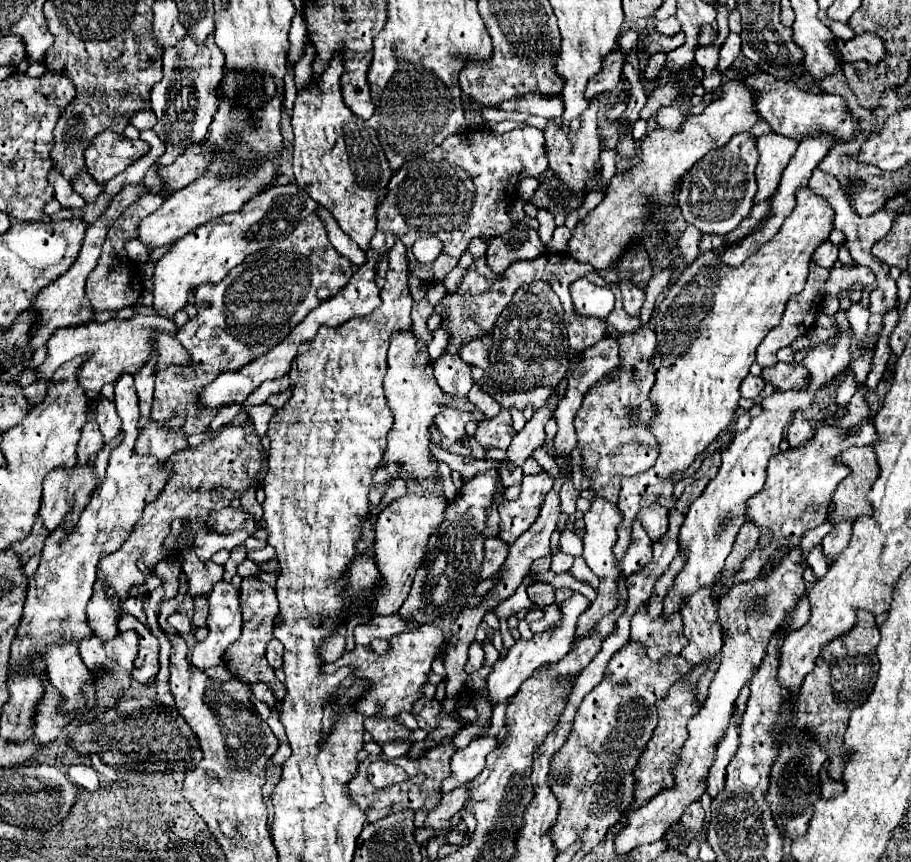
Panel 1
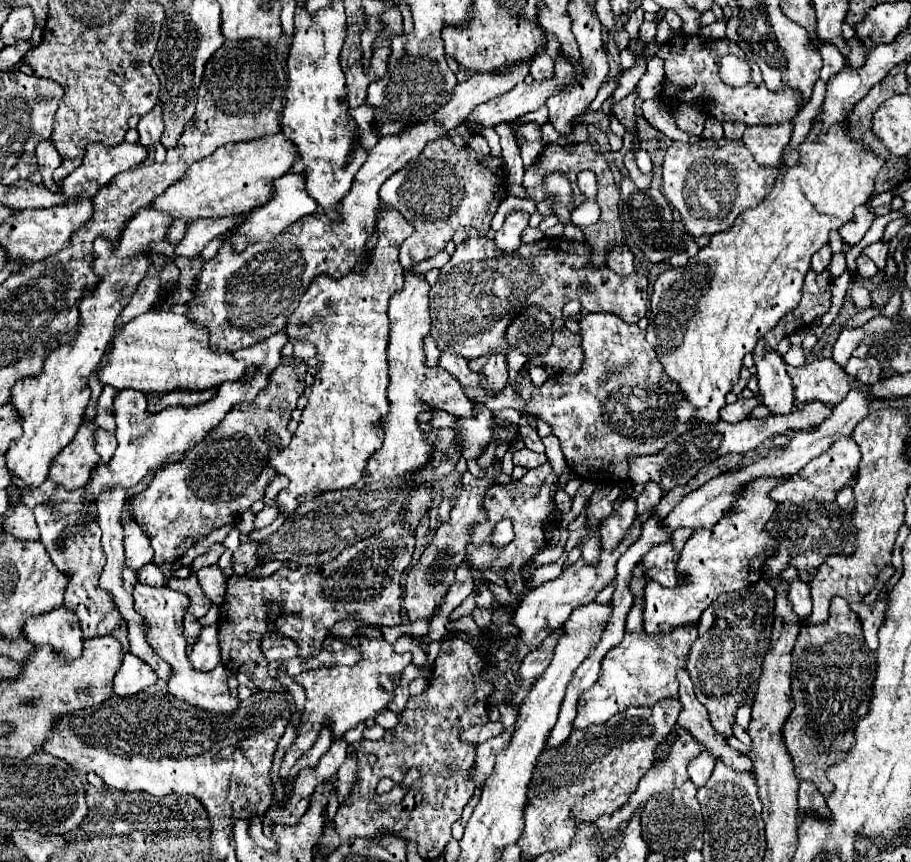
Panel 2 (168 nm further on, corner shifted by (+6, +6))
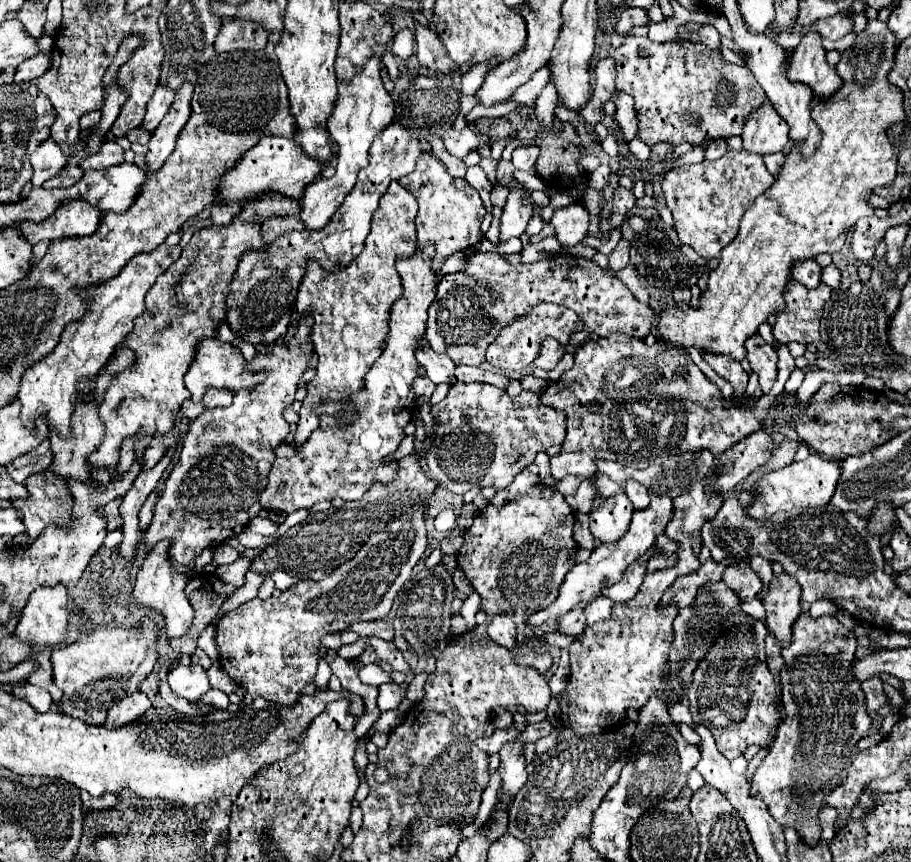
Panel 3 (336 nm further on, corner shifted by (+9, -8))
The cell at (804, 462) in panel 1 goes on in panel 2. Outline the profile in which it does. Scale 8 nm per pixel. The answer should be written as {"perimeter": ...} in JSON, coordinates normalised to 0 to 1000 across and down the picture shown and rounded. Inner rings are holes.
{"perimeter":[[[838,555],[838,557],[829,557],[829,559],[824,559],[822,564],[820,564],[820,568],[816,571],[816,575],[813,578],[809,578],[809,582],[805,582],[805,587],[802,587],[802,596],[800,599],[794,599],[783,613],[778,613],[778,615],[763,615],[763,619],[756,624],[756,629],[752,631],[752,636],[748,638],[748,647],[745,647],[745,652],[743,652],[743,666],[745,666],[745,680],[741,680],[741,682],[730,682],[730,680],[715,680],[715,673],[712,673],[712,680],[708,682],[708,733],[710,735],[734,735],[734,731],[739,731],[739,729],[743,729],[743,726],[752,726],[752,724],[765,724],[767,722],[767,715],[772,712],[772,708],[789,691],[789,689],[794,689],[794,687],[802,687],[802,684],[816,684],[816,682],[820,682],[820,680],[824,680],[824,677],[829,677],[833,671],[835,671],[835,666],[838,666],[838,654],[840,654],[840,650],[851,640],[851,636],[853,636],[853,629],[849,629],[849,624],[844,624],[842,619],[840,619],[840,606],[846,601],[846,596],[851,594],[851,589],[853,589],[853,582],[849,582],[846,578],[844,578],[844,568],[849,566],[849,564],[853,564],[855,559],[859,559],[859,557],[853,557],[853,555]]]}

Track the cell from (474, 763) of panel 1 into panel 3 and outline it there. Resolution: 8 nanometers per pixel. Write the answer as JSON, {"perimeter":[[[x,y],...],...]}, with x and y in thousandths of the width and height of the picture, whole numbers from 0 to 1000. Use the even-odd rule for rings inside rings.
{"perimeter":[[[564,842],[553,845],[553,847],[544,847],[544,849],[542,849],[540,854],[536,854],[536,856],[525,856],[525,858],[523,858],[523,865],[525,865],[527,870],[531,870],[533,875],[544,875],[544,872],[551,868],[551,863],[558,861],[558,858],[562,858],[566,852],[569,852],[569,847],[566,847]]]}

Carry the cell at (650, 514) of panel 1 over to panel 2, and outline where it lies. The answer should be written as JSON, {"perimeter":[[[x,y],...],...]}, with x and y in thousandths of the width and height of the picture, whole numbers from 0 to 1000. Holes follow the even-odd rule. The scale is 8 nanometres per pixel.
{"perimeter":[[[710,559],[706,571],[699,575],[699,596],[704,596],[704,592],[717,592],[723,580],[726,580],[726,566],[719,561],[719,559]]]}

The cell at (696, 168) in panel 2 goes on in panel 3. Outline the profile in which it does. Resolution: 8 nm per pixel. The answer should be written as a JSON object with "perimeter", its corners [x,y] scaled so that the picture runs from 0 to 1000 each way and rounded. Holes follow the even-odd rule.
{"perimeter":[[[812,174],[797,176],[793,183],[768,190],[744,193],[731,200],[727,223],[731,239],[740,251],[740,265],[746,278],[764,290],[771,299],[788,299],[790,290],[806,278],[817,246],[828,232],[850,213],[850,204],[841,197],[836,181]]]}

